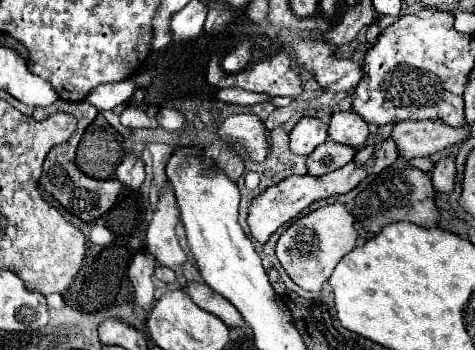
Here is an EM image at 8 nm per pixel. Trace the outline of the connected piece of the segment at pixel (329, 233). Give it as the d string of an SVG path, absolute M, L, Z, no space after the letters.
M327 203L297 221L293 221L277 241L275 255L287 275L305 291L321 291L329 281L335 265L357 245L357 219L347 211L345 203Z

